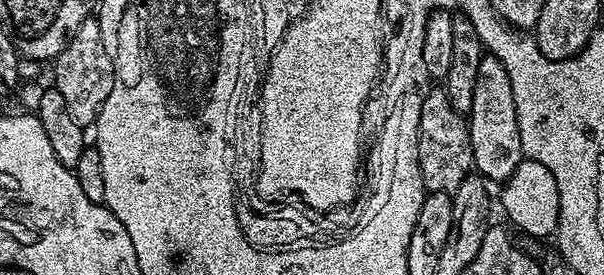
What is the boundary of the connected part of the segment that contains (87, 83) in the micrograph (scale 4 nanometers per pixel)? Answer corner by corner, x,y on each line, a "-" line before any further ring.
92,16
83,21
67,47
53,59
54,66
53,89
61,92
65,105
69,107
69,116
73,116
79,126
94,127
95,117
101,112
105,100
109,100
109,92
113,92
115,83
113,60
109,60
109,52
105,52
98,17

